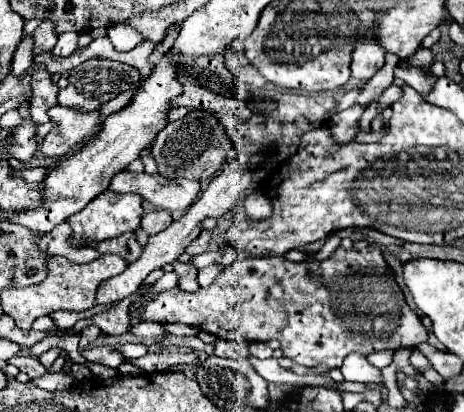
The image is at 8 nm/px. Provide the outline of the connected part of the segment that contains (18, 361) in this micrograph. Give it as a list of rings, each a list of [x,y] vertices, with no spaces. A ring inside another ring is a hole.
[[[14,356],[10,360],[10,364],[18,366],[22,372],[26,372],[30,378],[40,378],[40,376],[46,376],[48,374],[48,368],[44,368],[40,364],[38,358],[32,358],[32,356]]]

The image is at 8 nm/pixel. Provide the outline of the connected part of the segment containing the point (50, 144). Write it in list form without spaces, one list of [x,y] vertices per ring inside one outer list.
[[[58,104],[48,110],[48,115],[56,123],[56,132],[50,132],[42,142],[40,150],[46,156],[64,156],[80,144],[90,144],[102,132],[100,112],[76,114]]]

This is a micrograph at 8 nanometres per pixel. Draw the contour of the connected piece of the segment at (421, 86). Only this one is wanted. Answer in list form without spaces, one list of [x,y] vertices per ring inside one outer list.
[[[399,63],[394,70],[394,76],[405,81],[414,88],[422,97],[427,96],[438,80],[436,76],[428,76],[419,68],[402,68]]]

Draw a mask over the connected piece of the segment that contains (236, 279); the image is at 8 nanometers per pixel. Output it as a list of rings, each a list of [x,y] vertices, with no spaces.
[[[338,248],[328,260],[308,264],[308,262],[288,262],[276,256],[250,256],[236,260],[228,266],[210,286],[200,288],[198,292],[184,292],[172,288],[156,294],[150,300],[136,298],[130,304],[130,314],[140,314],[142,322],[182,322],[204,332],[214,334],[222,340],[238,342],[268,342],[278,340],[284,358],[294,360],[296,364],[308,366],[318,374],[328,374],[332,368],[340,368],[342,360],[350,352],[360,352],[364,356],[378,350],[398,350],[414,348],[420,342],[426,342],[428,334],[420,318],[404,300],[400,286],[394,280],[392,270],[386,266],[382,252],[378,248],[364,250],[344,250]]]

